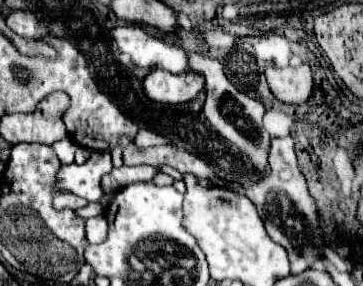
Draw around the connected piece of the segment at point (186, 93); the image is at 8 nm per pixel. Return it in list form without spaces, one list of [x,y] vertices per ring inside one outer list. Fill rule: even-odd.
[[[152,70],[144,80],[142,88],[146,98],[164,104],[184,104],[204,88],[204,78],[192,70],[182,74],[170,74],[166,70]]]

